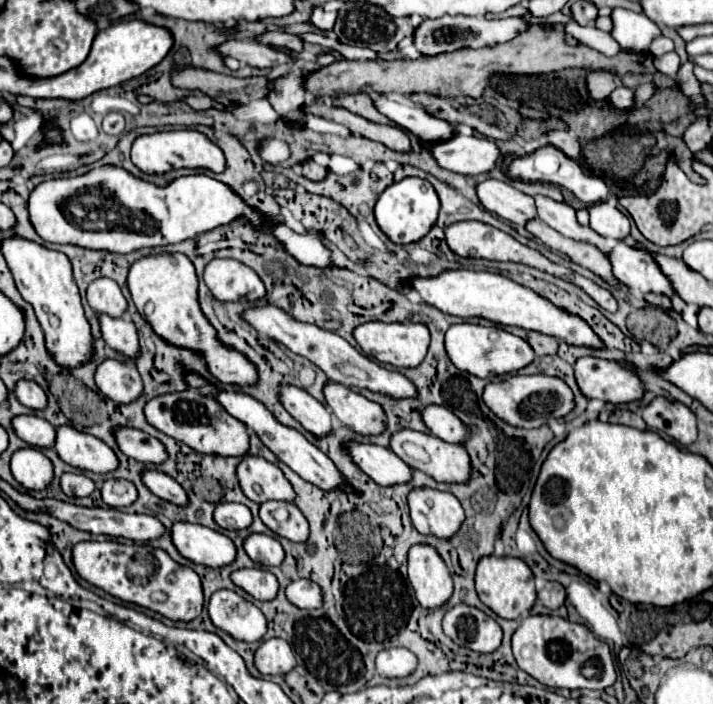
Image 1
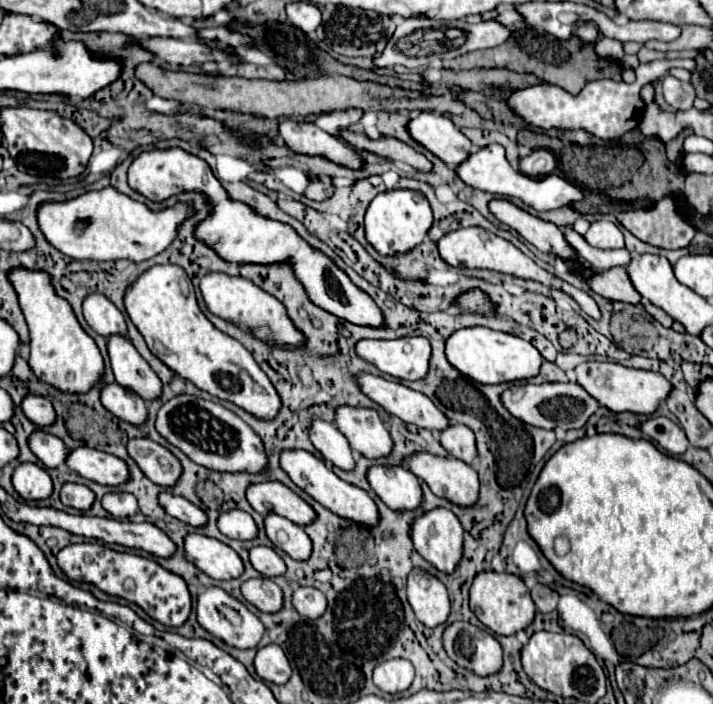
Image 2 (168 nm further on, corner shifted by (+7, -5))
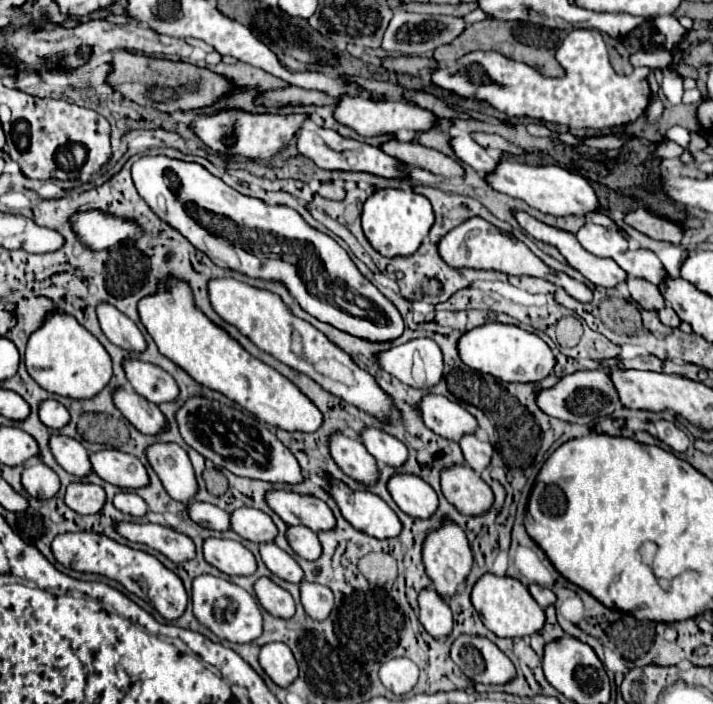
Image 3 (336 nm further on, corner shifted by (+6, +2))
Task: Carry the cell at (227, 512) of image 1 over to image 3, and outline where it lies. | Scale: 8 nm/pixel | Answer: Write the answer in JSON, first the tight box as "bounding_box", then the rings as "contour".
{"bounding_box":[231,507,277,543],"contour":[[[239,507],[231,513],[231,529],[243,539],[255,543],[273,541],[273,537],[277,535],[277,527],[271,521],[271,517],[259,509],[249,507]]]}

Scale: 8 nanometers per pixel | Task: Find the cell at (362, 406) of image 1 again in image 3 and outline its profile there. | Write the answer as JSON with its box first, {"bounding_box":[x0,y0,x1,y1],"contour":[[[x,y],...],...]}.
{"bounding_box":[361,427,407,467],"contour":[[[365,427],[361,431],[361,441],[363,441],[365,449],[377,459],[377,463],[399,467],[407,459],[407,447],[405,447],[405,443],[401,443],[399,439],[395,439],[393,435],[385,433],[381,429]]]}

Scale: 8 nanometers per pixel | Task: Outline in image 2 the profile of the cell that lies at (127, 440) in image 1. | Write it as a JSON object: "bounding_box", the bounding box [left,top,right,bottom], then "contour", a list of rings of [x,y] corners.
{"bounding_box":[128,438,182,488],"contour":[[[134,438],[128,442],[128,454],[136,460],[140,470],[158,486],[172,488],[180,478],[182,464],[180,460],[164,446],[148,440],[148,438]]]}

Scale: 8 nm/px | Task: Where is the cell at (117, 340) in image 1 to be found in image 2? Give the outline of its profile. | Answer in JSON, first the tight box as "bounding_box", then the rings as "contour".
{"bounding_box":[108,336,162,400],"contour":[[[110,336],[108,354],[112,362],[112,370],[116,382],[132,392],[136,392],[142,400],[156,400],[162,392],[162,380],[148,366],[148,362],[138,354],[132,342],[124,336]]]}

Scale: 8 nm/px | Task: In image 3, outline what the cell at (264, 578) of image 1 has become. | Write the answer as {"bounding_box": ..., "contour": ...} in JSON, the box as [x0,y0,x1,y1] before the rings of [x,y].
{"bounding_box":[255,577,295,619],"contour":[[[259,577],[255,583],[255,593],[263,609],[267,609],[275,617],[289,619],[295,613],[295,601],[289,591],[273,583],[269,577]]]}

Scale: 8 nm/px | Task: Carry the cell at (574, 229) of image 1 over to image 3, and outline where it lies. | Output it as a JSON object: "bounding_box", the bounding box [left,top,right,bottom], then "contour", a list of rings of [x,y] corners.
{"bounding_box":[615,247,665,285],"contour":[[[631,247],[625,253],[621,253],[619,257],[615,257],[615,263],[633,277],[643,277],[651,283],[657,285],[657,281],[661,281],[661,277],[665,277],[665,269],[661,265],[661,261],[657,259],[657,255],[653,251],[641,249],[641,247]]]}

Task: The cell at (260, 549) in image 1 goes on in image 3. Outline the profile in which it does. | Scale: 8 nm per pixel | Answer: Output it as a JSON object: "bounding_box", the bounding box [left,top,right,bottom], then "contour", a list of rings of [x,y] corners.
{"bounding_box":[259,543,303,583],"contour":[[[261,543],[259,553],[261,553],[263,563],[267,565],[267,569],[273,575],[277,575],[285,581],[291,581],[291,583],[303,581],[303,571],[297,565],[297,561],[291,555],[287,555],[283,549],[279,549],[275,543]]]}

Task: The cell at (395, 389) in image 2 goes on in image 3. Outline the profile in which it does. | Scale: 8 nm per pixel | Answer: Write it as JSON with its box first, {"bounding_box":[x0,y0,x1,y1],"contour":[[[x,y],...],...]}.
{"bounding_box":[419,395,477,441],"contour":[[[423,395],[419,401],[419,413],[423,423],[441,437],[459,441],[465,433],[477,431],[477,421],[461,405],[441,395]]]}

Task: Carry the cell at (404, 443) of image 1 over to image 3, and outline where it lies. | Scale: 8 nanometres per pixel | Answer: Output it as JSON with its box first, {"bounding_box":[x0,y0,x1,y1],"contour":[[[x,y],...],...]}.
{"bounding_box":[441,463,493,515],"contour":[[[465,463],[441,469],[441,491],[463,515],[481,515],[493,503],[491,487]]]}

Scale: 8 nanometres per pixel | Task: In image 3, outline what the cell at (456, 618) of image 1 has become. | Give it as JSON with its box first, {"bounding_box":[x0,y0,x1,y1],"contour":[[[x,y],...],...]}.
{"bounding_box":[451,633,515,685],"contour":[[[461,633],[451,645],[451,659],[477,683],[503,685],[515,677],[515,667],[509,657],[487,637]]]}

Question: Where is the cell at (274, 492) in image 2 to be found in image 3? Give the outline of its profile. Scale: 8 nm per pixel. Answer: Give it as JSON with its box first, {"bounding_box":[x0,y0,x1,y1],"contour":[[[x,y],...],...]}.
{"bounding_box":[265,489,335,533],"contour":[[[271,489],[265,493],[265,501],[287,525],[305,525],[315,533],[333,529],[335,525],[331,509],[317,497],[299,495],[285,489]]]}

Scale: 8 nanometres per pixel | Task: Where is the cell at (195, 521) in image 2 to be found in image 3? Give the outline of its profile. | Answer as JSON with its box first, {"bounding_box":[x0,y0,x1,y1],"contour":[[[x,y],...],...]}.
{"bounding_box":[185,501,229,531],"contour":[[[187,501],[185,503],[189,517],[199,523],[201,527],[215,529],[215,531],[227,531],[229,529],[229,515],[223,509],[217,509],[211,503],[201,503],[201,501]]]}

